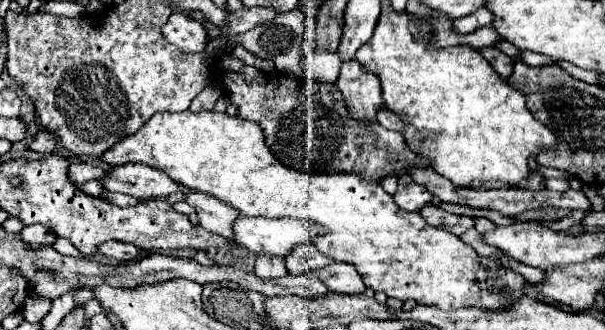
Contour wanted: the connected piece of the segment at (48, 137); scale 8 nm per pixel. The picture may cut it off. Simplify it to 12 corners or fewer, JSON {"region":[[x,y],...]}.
{"region":[[48,130],[36,134],[30,148],[50,154],[56,136]]}

